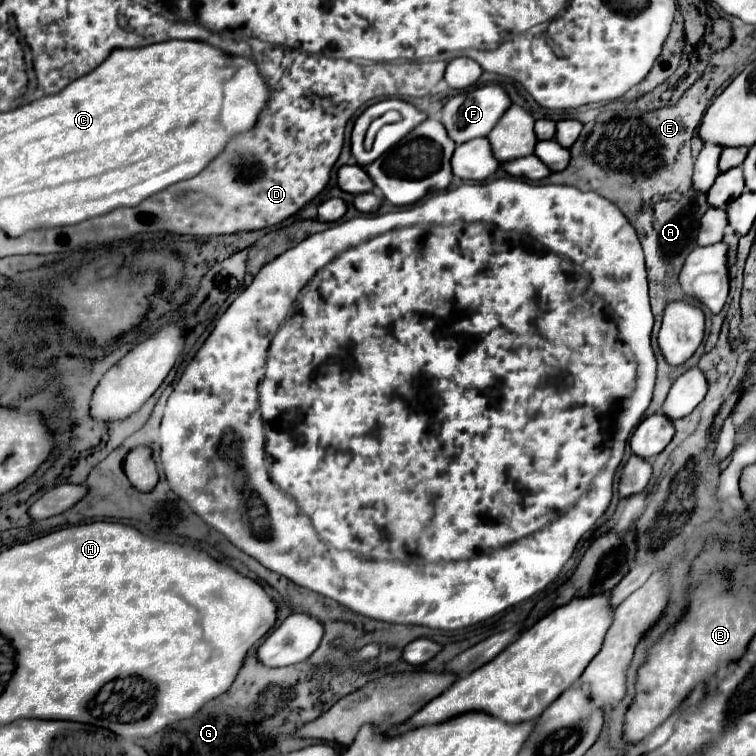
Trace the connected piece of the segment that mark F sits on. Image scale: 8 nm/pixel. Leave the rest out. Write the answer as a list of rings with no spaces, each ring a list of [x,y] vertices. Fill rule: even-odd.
[[[483,85],[483,87],[475,87],[475,89],[469,89],[465,93],[451,97],[443,107],[441,123],[445,125],[449,137],[457,145],[461,145],[475,137],[487,137],[489,131],[497,125],[497,121],[509,107],[511,107],[511,99],[501,85]]]

